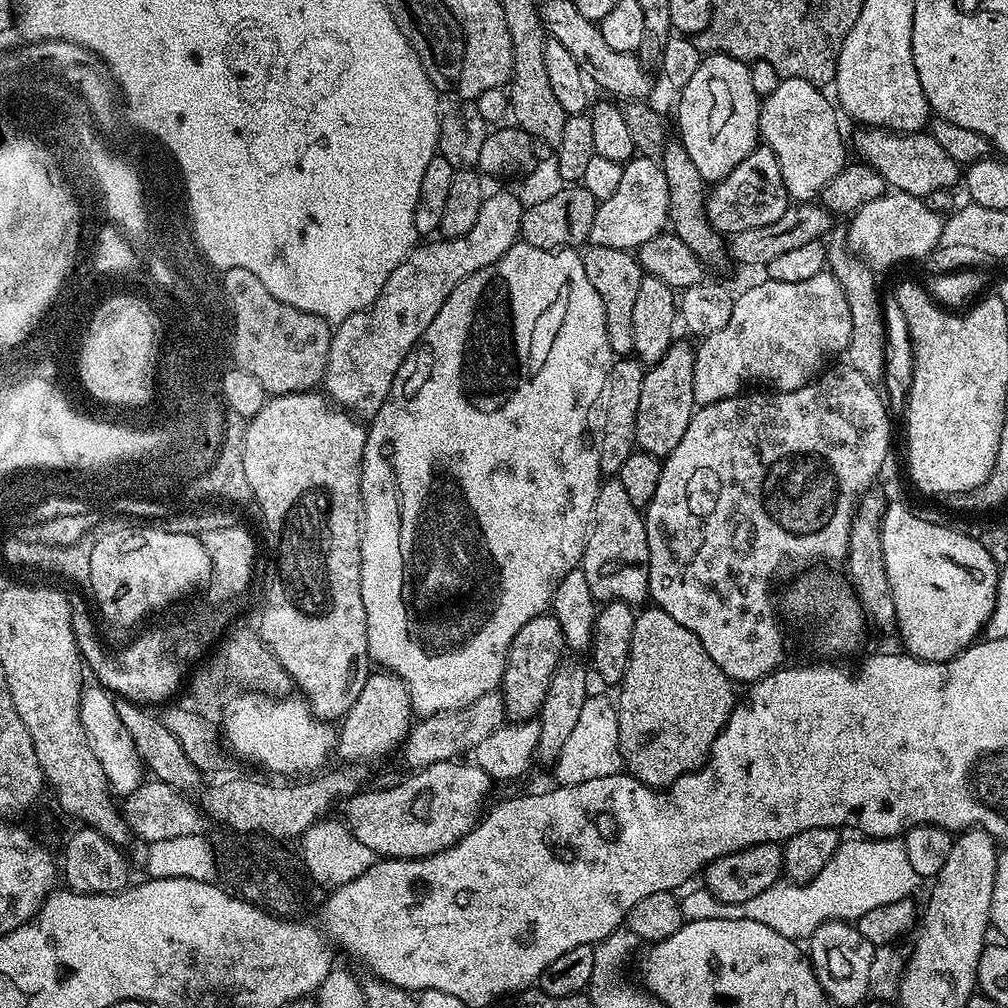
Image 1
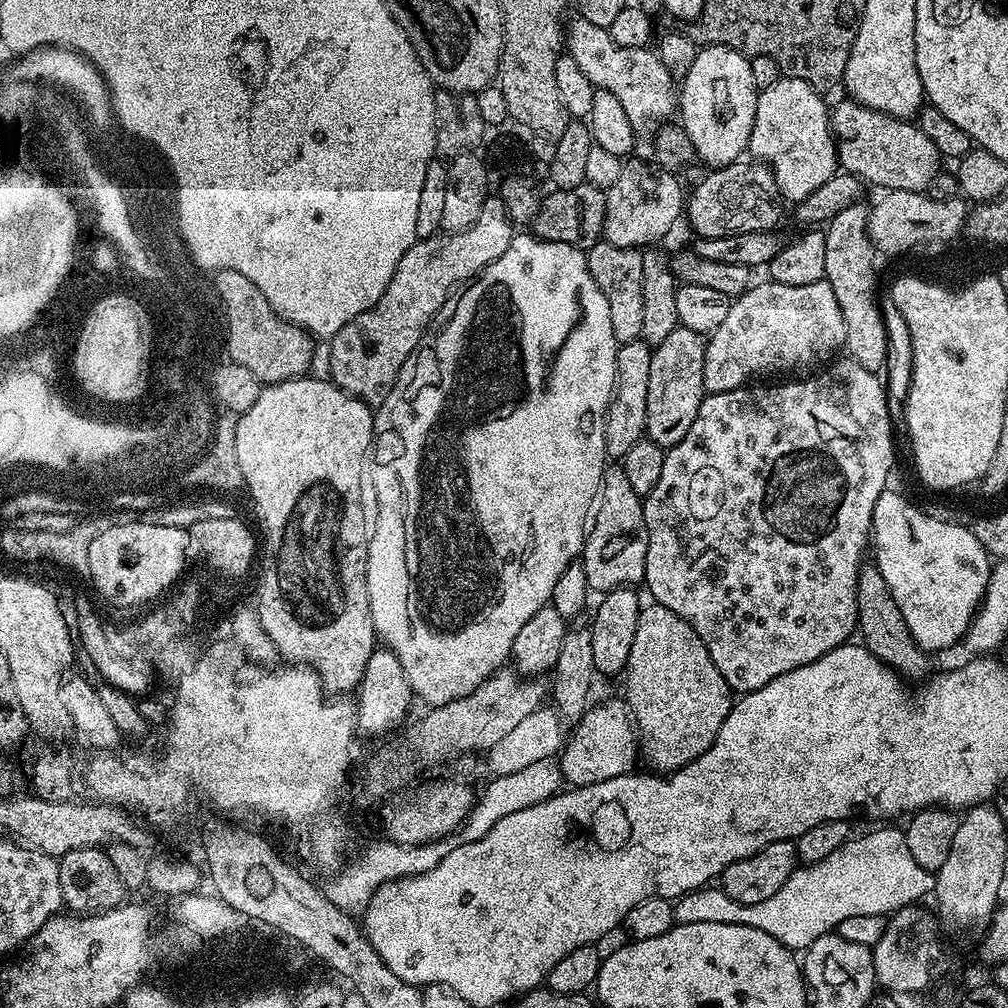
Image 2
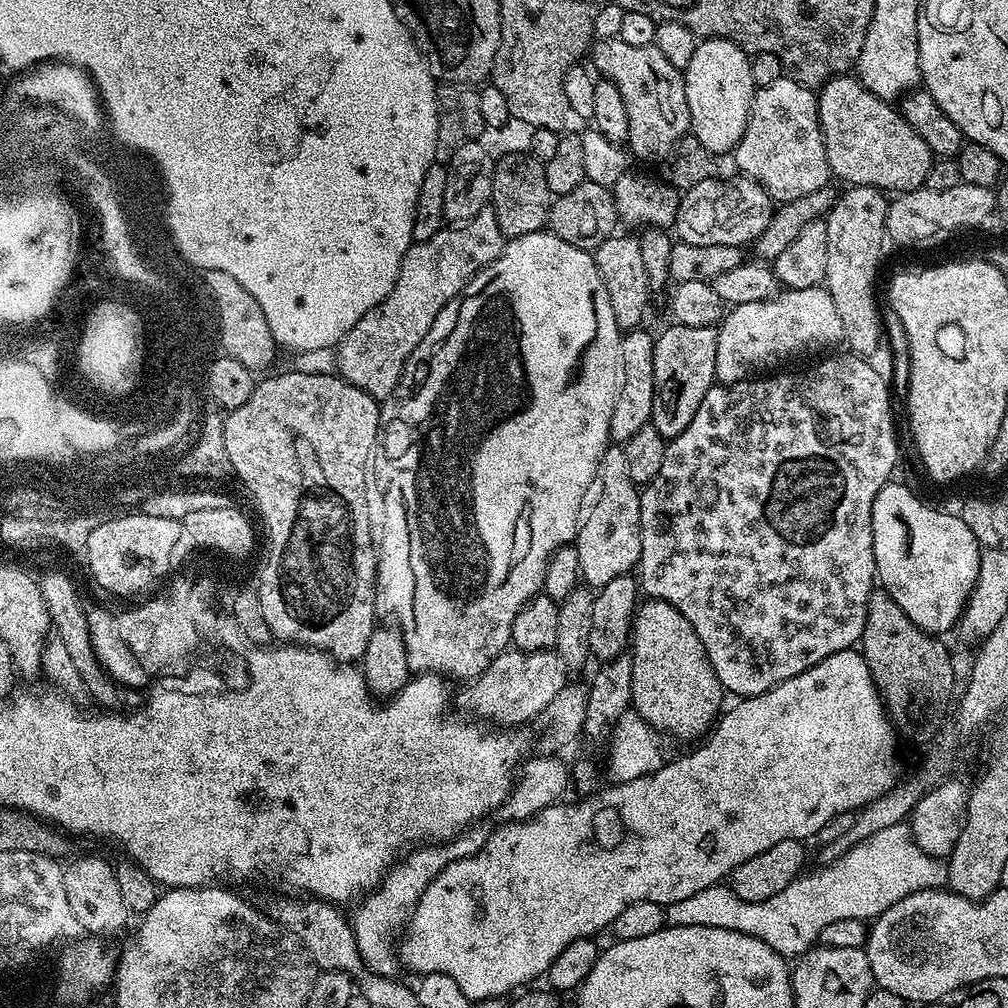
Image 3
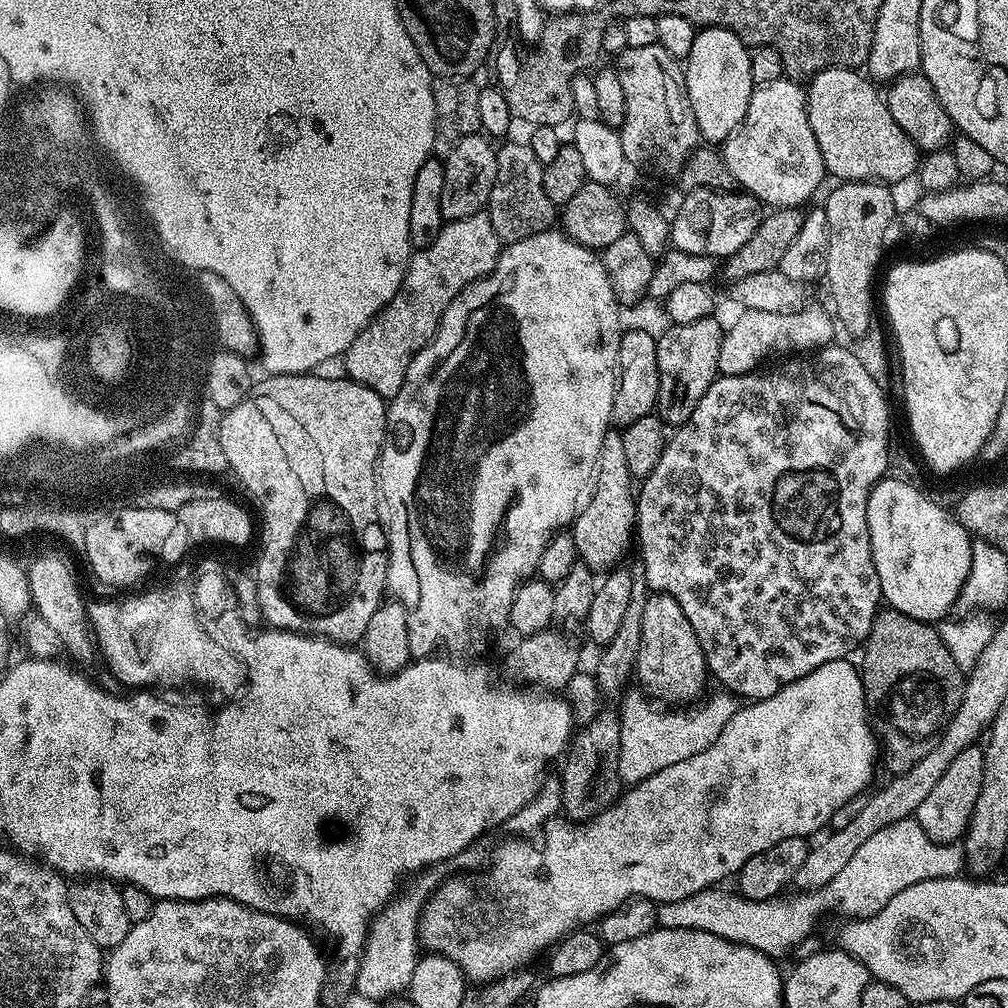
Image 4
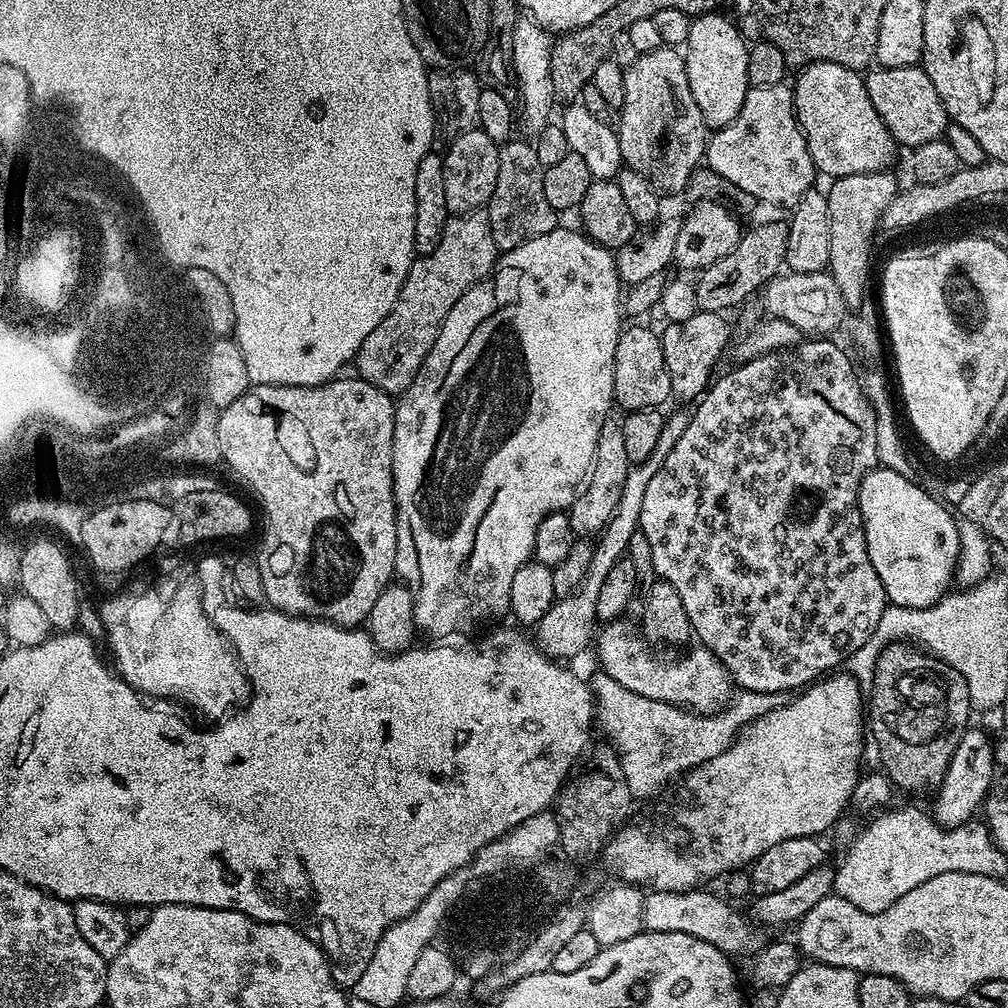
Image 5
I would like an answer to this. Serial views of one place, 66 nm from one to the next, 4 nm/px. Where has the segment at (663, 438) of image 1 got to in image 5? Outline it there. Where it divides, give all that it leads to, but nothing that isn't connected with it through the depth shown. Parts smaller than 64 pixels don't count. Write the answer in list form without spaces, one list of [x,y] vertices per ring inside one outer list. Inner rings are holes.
[[[697,310],[686,322],[671,322],[660,336],[662,354],[666,358],[666,370],[670,370],[671,399],[691,405],[712,384],[716,363],[728,348],[728,324],[718,312]]]

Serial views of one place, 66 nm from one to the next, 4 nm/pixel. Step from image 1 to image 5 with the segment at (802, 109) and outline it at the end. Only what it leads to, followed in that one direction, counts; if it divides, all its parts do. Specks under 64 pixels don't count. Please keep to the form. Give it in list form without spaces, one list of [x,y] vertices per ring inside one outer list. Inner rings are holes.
[[[781,82],[774,86],[749,87],[738,118],[709,135],[706,164],[758,202],[791,206],[813,187],[812,179],[817,179],[818,173],[796,120],[792,88],[786,85]]]

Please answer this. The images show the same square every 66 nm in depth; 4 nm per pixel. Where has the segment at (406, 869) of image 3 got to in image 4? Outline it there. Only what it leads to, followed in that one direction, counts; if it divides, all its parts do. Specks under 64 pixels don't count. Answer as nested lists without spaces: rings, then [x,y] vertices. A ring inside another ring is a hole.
[[[480,842],[474,843],[466,850],[459,852],[454,858],[443,860],[425,868],[423,872],[416,873],[403,885],[402,890],[397,891],[384,909],[373,916],[372,925],[368,927],[368,937],[364,943],[364,953],[358,966],[355,995],[388,1002],[407,993],[410,978],[414,978],[414,966],[418,959],[416,948],[418,949],[420,939],[418,921],[421,912],[427,906],[428,899],[433,892],[445,880],[457,874],[472,874],[485,867],[490,852],[482,845],[483,843]]]

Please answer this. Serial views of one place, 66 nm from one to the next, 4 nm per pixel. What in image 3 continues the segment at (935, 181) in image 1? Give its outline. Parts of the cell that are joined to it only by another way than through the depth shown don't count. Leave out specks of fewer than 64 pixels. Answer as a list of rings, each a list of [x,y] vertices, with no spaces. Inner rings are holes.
[[[845,74],[827,80],[819,89],[816,105],[826,146],[828,170],[835,179],[837,176],[838,179],[845,180],[845,185],[870,186],[888,194],[914,192],[917,188],[924,187],[926,174],[930,174],[930,166],[934,162],[930,146],[907,124],[906,118],[889,101],[870,94],[870,90],[866,90],[866,86],[862,86],[855,75]]]

